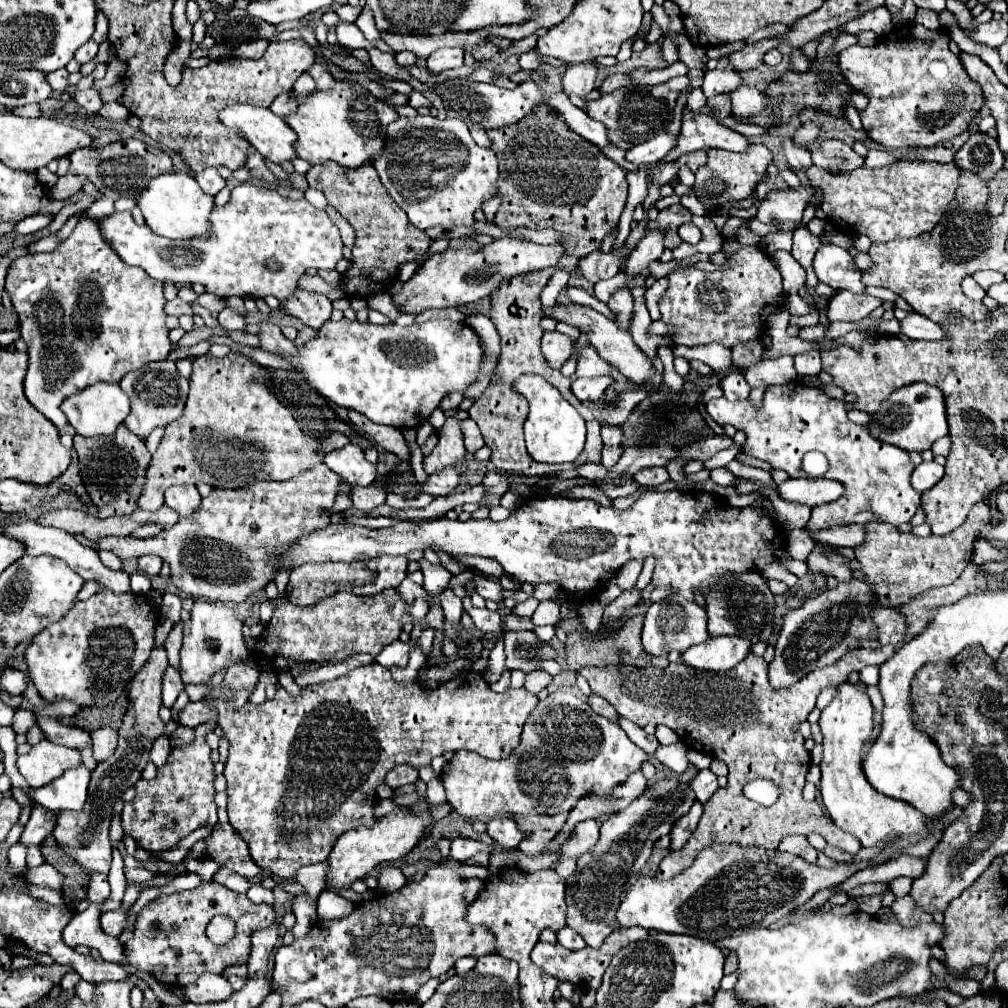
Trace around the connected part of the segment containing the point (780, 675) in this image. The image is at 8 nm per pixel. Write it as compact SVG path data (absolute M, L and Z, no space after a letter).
M863 580L841 582L839 586L825 590L817 598L807 600L801 608L789 610L789 614L783 618L783 628L775 644L775 658L769 664L771 686L791 686L805 674L837 662L847 652L855 650L861 640L875 640L877 632L869 618L873 610L873 592Z

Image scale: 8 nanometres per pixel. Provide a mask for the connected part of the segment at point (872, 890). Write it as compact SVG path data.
M861 884L853 890L847 892L849 898L857 898L857 896L871 896L871 894L885 894L889 890L887 884Z

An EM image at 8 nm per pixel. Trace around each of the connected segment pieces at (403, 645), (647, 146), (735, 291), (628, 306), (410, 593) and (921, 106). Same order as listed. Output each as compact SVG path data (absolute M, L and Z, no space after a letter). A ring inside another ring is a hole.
M395 640L393 644L385 646L383 652L375 658L375 662L381 662L381 666L385 668L407 666L407 660L409 660L409 642L401 642L401 640Z
M661 132L661 134L653 136L651 140L627 150L627 160L635 162L639 166L655 164L655 162L663 160L675 146L677 146L677 136L669 134L669 132Z
M741 246L737 252L727 254L725 266L719 270L713 270L713 272L703 272L703 270L693 270L693 268L675 270L667 278L669 278L669 286L659 300L661 320L677 328L673 340L675 344L683 344L683 346L721 342L731 348L737 342L759 338L765 330L767 316L773 314L783 302L781 274L777 266L771 262L771 258L759 246Z
M619 288L611 294L607 306L617 312L617 324L627 330L629 328L629 320L631 320L631 312L633 312L633 296L629 292L629 288Z
M405 578L403 584L397 588L397 592L401 594L401 598L403 598L405 602L411 604L415 598L421 596L421 586L417 586L417 584L413 584L409 578Z
M907 24L889 32L885 38L877 40L875 46L863 48L859 44L843 50L839 54L839 68L849 86L863 96L869 104L861 110L863 128L877 144L885 148L903 148L903 146L937 146L947 138L953 138L967 130L975 114L983 106L983 92L977 82L969 80L957 54L949 50L949 34L943 30L929 30L923 24Z

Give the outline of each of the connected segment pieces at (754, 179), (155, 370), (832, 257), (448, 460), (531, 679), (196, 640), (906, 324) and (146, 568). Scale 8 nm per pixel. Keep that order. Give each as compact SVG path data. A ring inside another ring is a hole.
M751 144L749 152L743 152L743 154L733 154L725 150L709 150L707 164L699 166L699 170L695 172L693 192L697 200L705 204L707 208L717 208L725 202L749 198L755 194L755 186L763 180L769 162L773 162L773 156L763 144Z
M169 360L149 362L139 370L125 374L119 386L131 398L131 414L127 416L125 426L139 438L149 436L157 426L167 426L169 422L177 420L183 412L187 392L189 392L189 382L177 372L175 362L169 362Z
M823 244L815 254L813 268L819 282L835 290L851 290L855 294L863 294L865 286L861 282L861 274L845 248Z
M447 418L441 426L439 444L435 450L425 456L425 472L433 474L437 470L443 470L445 466L459 466L465 458L465 446L461 436L461 420L459 418Z
M543 670L529 672L527 678L525 678L525 690L537 694L539 690L543 690L543 688L547 688L547 686L551 684L551 678L553 678L553 676L547 674L547 672L543 672Z
M195 600L193 610L191 610L191 620L183 624L183 648L181 648L181 678L185 684L203 684L207 682L217 670L225 668L229 662L241 660L249 656L249 650L245 648L243 642L243 628L245 620L237 614L237 610L229 608L229 606L221 606L221 604L211 604L205 600Z
M911 312L907 318L901 320L901 332L911 340L941 340L945 332L939 324L931 322L929 318Z
M145 554L145 556L139 558L139 568L141 568L145 574L149 574L149 576L159 574L161 564L163 564L163 560L161 560L159 556L153 556L153 554Z

